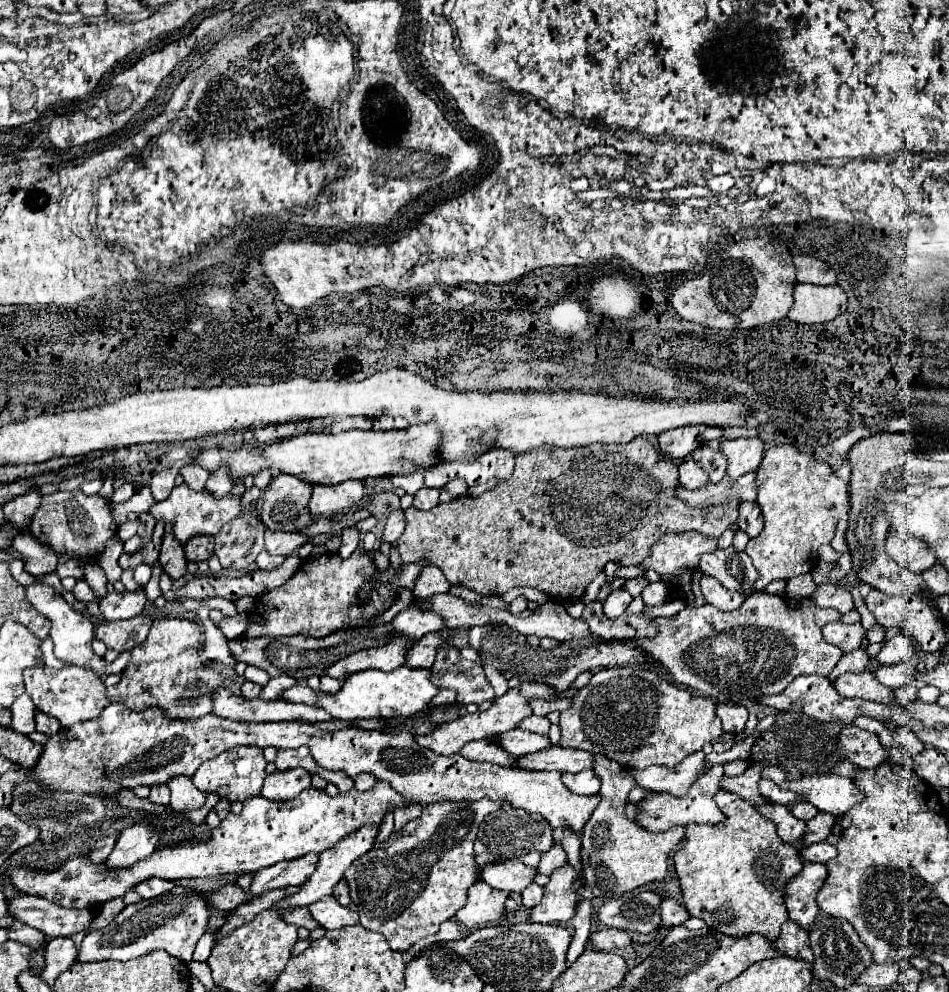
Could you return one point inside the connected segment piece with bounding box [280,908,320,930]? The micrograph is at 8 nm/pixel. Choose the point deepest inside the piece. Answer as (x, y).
(299, 916)

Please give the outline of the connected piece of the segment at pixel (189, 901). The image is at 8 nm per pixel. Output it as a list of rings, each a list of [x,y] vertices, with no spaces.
[[[176,884],[172,892],[166,892],[158,898],[146,900],[146,906],[140,908],[140,902],[126,906],[106,928],[88,934],[80,946],[80,962],[98,962],[98,960],[132,960],[152,950],[166,950],[182,962],[190,962],[192,952],[200,936],[208,926],[208,902],[196,890]]]

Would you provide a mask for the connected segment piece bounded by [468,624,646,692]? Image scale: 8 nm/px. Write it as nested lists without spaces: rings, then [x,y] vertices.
[[[486,624],[486,626],[472,626],[468,628],[468,640],[470,648],[474,648],[484,666],[492,666],[498,672],[510,672],[520,680],[530,680],[530,682],[542,682],[548,686],[558,688],[558,692],[566,692],[568,686],[576,680],[580,672],[594,670],[600,666],[616,666],[616,664],[634,664],[634,662],[644,662],[646,656],[640,650],[634,650],[634,646],[622,646],[620,642],[608,642],[602,638],[594,638],[598,646],[566,646],[560,644],[556,650],[542,650],[542,648],[532,648],[526,642],[526,636],[512,630],[510,626],[504,624]]]

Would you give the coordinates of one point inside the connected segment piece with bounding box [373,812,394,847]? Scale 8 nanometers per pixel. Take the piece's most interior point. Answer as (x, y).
(387, 826)

